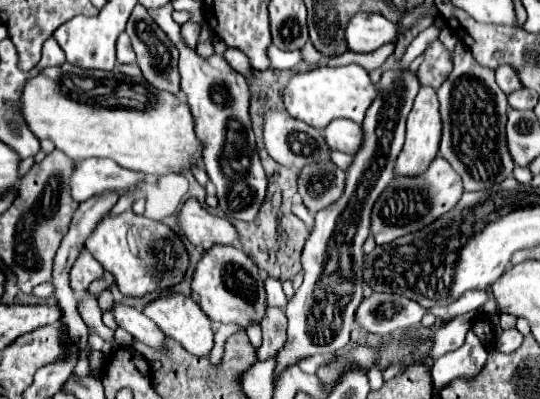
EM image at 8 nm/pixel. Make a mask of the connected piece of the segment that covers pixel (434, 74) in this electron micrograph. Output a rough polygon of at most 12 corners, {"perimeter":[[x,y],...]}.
{"perimeter":[[440,40],[426,48],[418,68],[422,86],[438,90],[450,76],[452,60]]}

